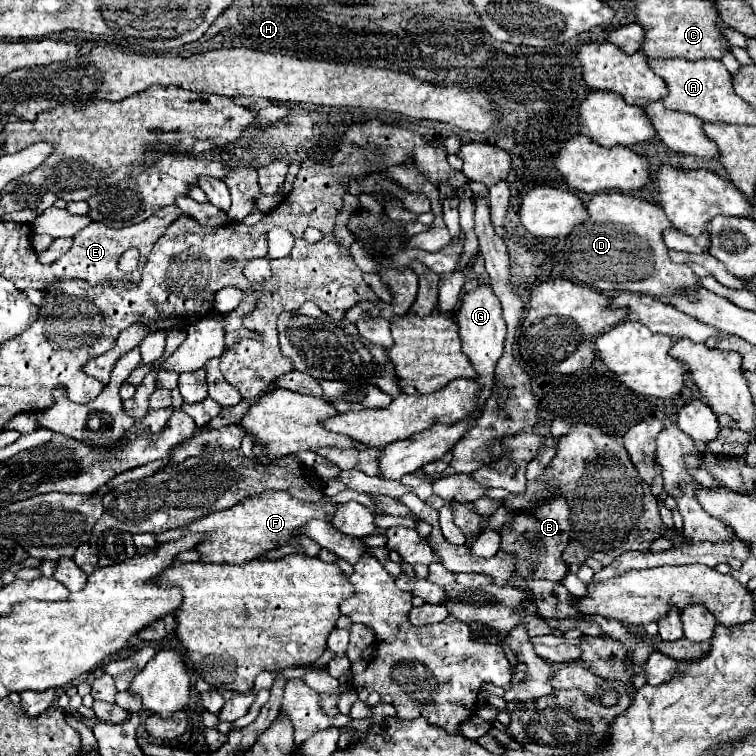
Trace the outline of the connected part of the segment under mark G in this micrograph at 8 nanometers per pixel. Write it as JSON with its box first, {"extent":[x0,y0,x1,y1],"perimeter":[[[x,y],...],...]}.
{"extent":[458,285,506,403],"perimeter":[[[478,285],[476,289],[466,291],[466,295],[462,297],[460,313],[458,313],[458,327],[460,327],[462,351],[468,355],[470,363],[474,365],[476,373],[480,375],[476,379],[482,385],[478,399],[480,399],[480,403],[486,403],[486,399],[492,395],[494,369],[496,369],[498,359],[504,353],[504,339],[506,339],[506,323],[502,319],[502,305],[490,285]]]}

